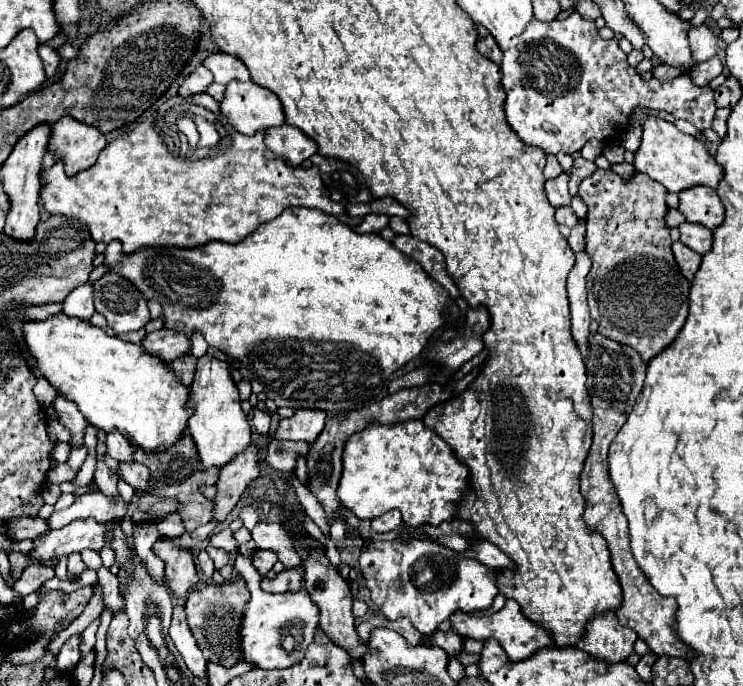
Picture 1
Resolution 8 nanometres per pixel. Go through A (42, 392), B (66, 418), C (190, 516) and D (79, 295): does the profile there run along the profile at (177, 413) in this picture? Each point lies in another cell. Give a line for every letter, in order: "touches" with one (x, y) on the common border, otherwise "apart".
A: touches (49, 383)
B: touches (76, 406)
C: touches (159, 452)
D: touches (74, 316)

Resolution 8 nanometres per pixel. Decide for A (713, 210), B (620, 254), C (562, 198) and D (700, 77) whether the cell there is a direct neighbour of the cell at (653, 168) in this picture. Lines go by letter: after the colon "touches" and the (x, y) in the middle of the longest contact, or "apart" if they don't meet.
A: touches (699, 185)
B: touches (653, 180)
C: apart
D: apart

